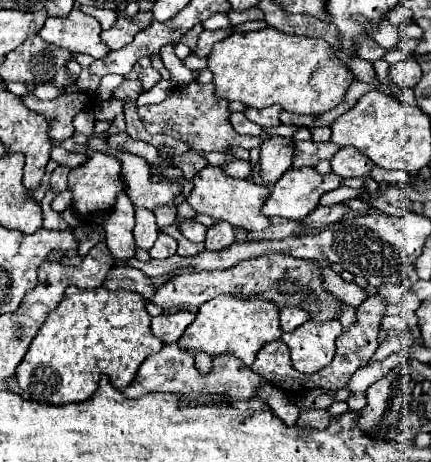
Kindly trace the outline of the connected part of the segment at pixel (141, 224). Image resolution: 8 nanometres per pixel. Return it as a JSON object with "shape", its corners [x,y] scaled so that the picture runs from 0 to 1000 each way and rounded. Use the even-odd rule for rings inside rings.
{"shape":[[[313,448],[313,496],[309,496],[309,509],[313,509],[313,526],[318,535],[327,539],[341,539],[360,526],[369,500],[364,500],[364,487],[360,487],[360,470],[346,452],[332,452],[332,448]]]}

